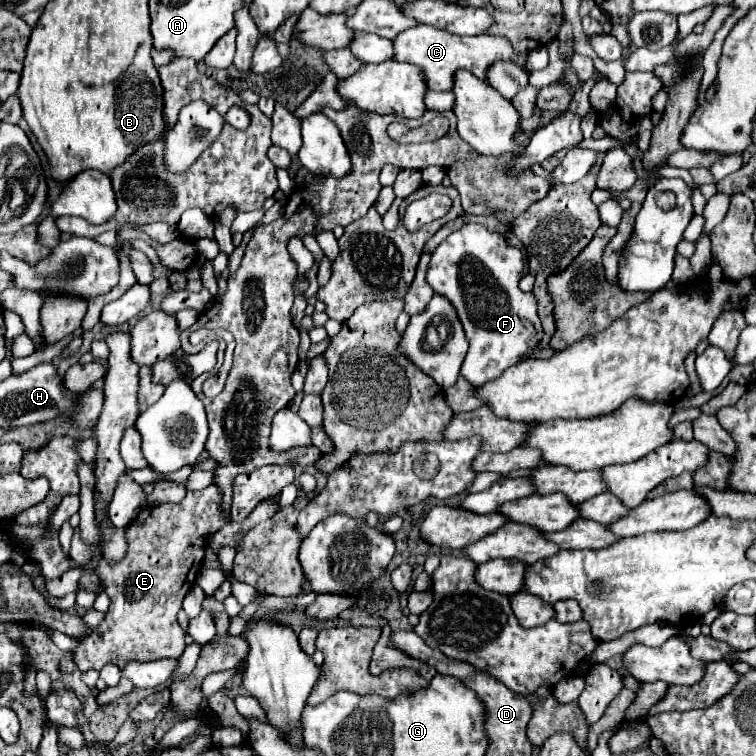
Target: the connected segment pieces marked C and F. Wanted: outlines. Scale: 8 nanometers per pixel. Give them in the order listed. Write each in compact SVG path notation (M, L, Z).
M418 24L418 26L412 26L404 32L400 32L392 42L394 42L394 60L408 62L408 64L414 64L420 70L424 70L428 90L434 90L434 92L452 90L452 82L454 82L452 78L458 68L470 70L474 76L478 76L482 80L486 80L486 70L496 60L512 60L518 66L526 68L526 58L516 56L506 38L490 36L490 34L456 36L456 34L448 34L446 30L436 30L434 26Z
M464 224L432 252L426 282L436 294L442 294L452 302L462 322L470 350L460 374L472 386L482 386L484 382L498 378L506 368L522 362L526 354L540 346L544 330L538 318L536 296L518 288L522 272L522 250L510 246L504 236L490 232L484 226Z

